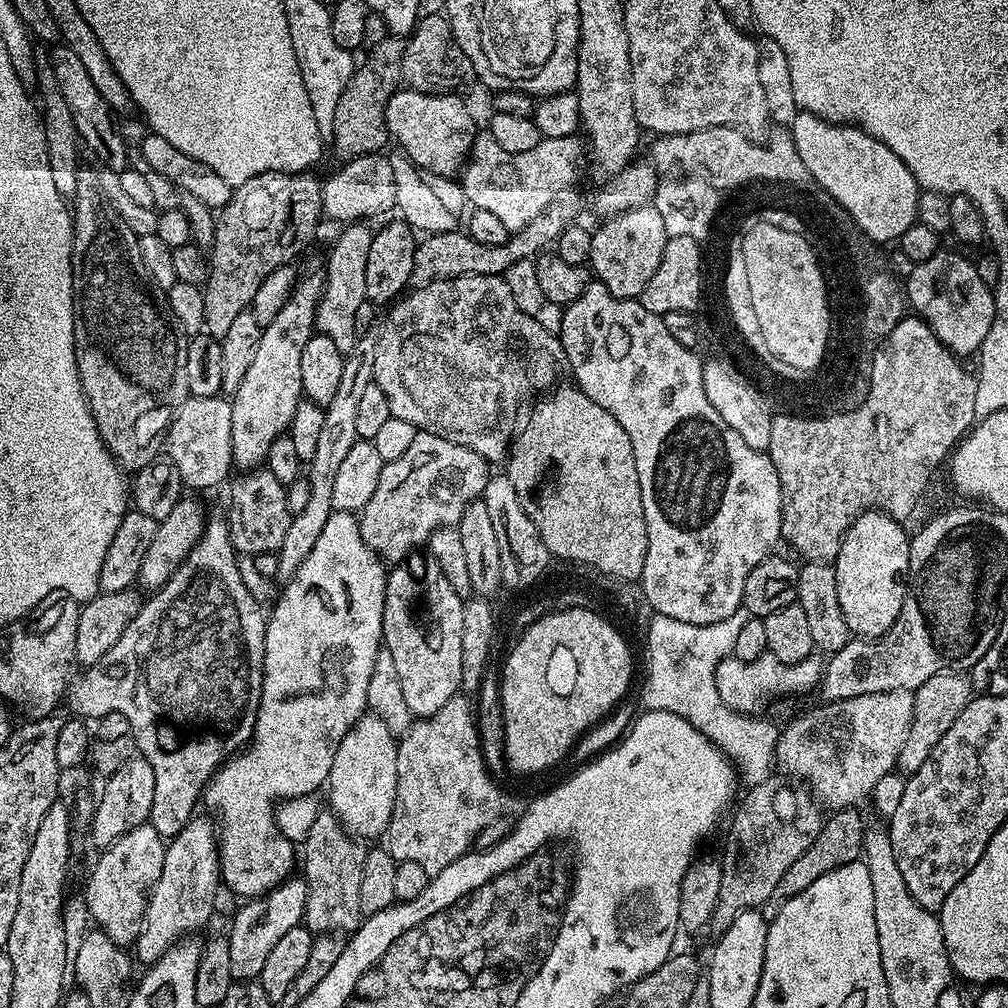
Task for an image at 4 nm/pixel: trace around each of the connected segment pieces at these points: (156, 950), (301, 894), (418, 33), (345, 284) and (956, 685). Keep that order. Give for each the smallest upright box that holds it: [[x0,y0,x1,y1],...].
[[134,818,221,966],[226,878,306,982],[402,14,478,96],[316,222,374,354],[895,670,974,774]]

